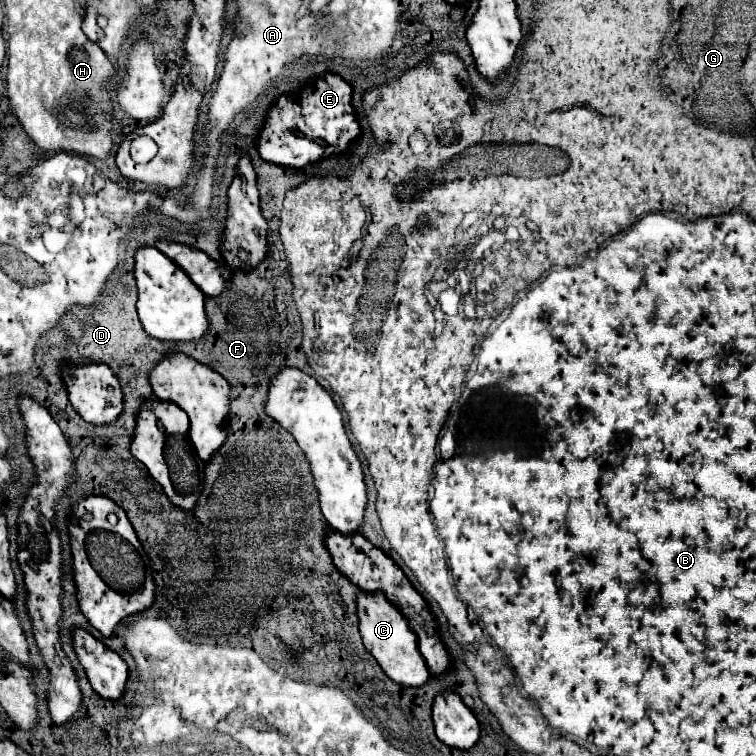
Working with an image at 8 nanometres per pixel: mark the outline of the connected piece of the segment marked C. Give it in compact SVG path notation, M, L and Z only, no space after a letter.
M359 592L357 594L357 618L359 618L359 632L367 652L379 662L383 672L401 686L423 686L429 678L429 670L425 658L419 652L417 638L409 632L409 624L405 624L403 616L385 600L381 592Z

